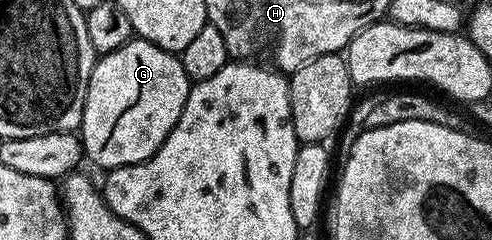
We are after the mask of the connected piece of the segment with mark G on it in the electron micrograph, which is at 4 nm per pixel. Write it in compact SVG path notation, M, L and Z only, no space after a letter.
M134 37L125 43L119 49L115 49L111 53L100 56L94 62L93 72L89 78L89 84L85 90L85 104L83 105L83 117L79 128L79 138L83 148L83 155L86 160L89 159L97 167L105 167L104 169L112 169L114 167L126 167L127 165L135 165L147 161L154 155L157 150L163 145L163 141L171 133L171 129L175 129L175 125L179 121L179 117L183 113L183 105L187 105L187 97L189 96L189 88L191 81L187 77L187 73L183 69L180 58L174 52L165 51L161 47L156 47L155 44L147 42L146 39Z

